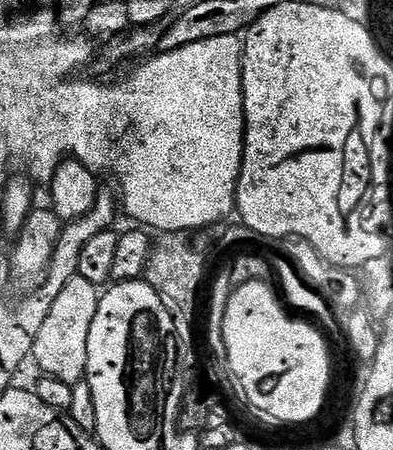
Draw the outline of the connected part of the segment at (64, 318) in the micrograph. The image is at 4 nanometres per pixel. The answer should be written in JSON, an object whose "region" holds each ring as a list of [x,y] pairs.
{"region":[[[79,276],[58,292],[58,300],[54,300],[50,316],[46,316],[46,324],[42,324],[42,332],[38,332],[32,349],[32,358],[40,365],[41,375],[73,384],[85,377],[86,340],[90,336],[90,324],[94,324],[94,312],[98,312],[100,296],[98,287]]]}

